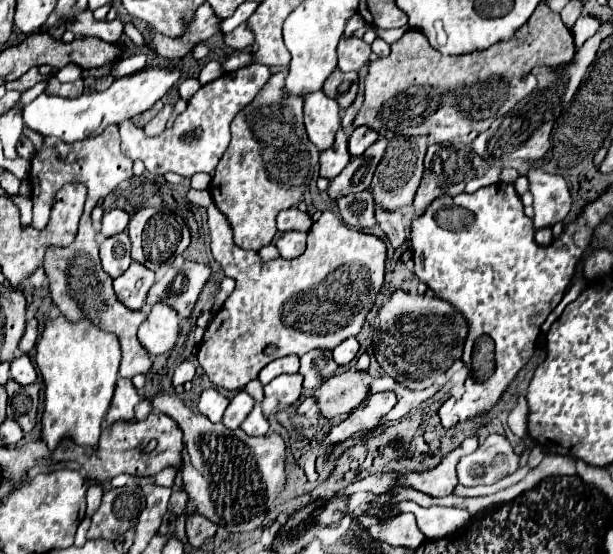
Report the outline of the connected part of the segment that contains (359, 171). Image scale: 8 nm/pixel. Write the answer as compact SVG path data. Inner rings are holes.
M379 138L373 146L369 146L369 150L365 150L365 154L353 158L349 162L349 166L345 166L345 170L331 180L327 192L331 198L339 198L345 194L355 194L361 192L365 188L369 188L371 178L373 178L373 170L377 168L377 164L381 162L385 150L387 150L389 140Z

